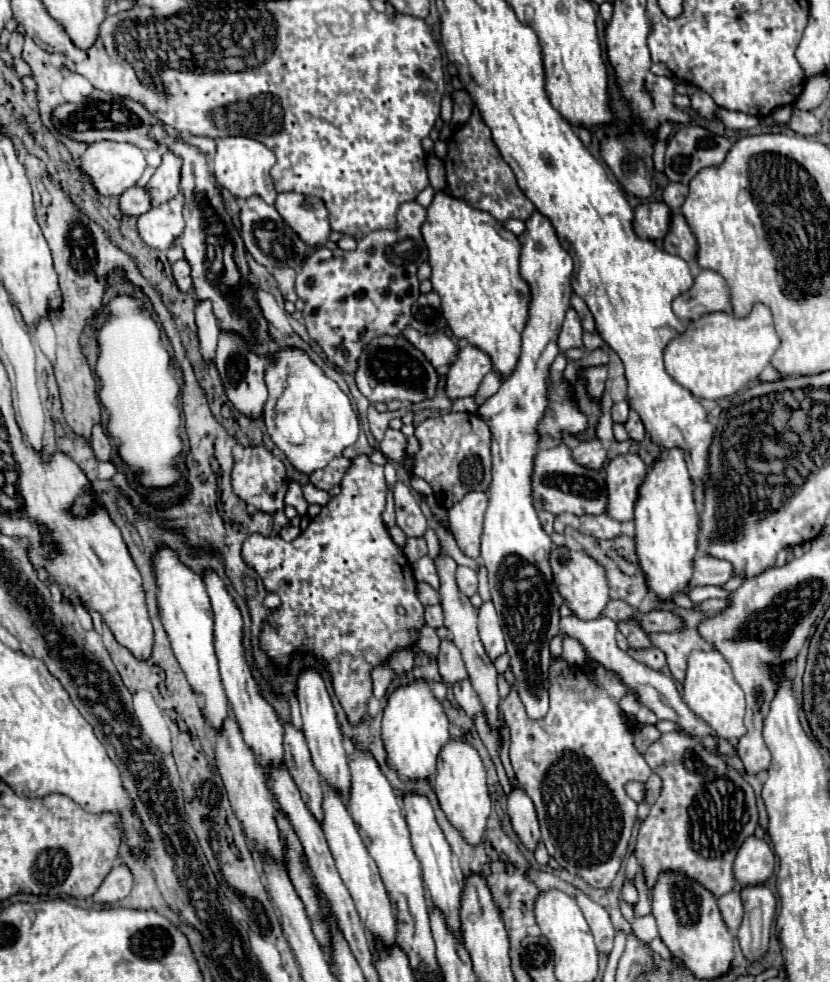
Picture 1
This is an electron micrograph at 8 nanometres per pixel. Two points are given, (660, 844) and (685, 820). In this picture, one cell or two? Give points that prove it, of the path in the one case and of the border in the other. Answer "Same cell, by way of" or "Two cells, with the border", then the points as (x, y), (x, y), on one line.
Same cell, by way of (663, 844)

